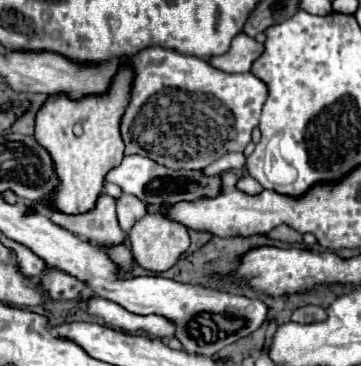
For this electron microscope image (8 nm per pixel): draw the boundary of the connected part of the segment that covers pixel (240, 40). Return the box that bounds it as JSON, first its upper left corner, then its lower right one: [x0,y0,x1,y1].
[210,34,264,72]

